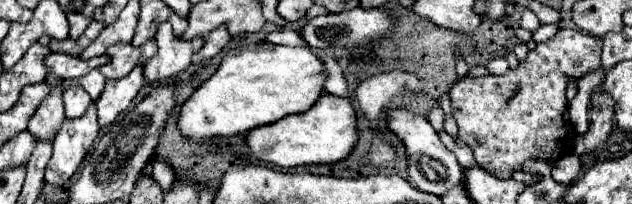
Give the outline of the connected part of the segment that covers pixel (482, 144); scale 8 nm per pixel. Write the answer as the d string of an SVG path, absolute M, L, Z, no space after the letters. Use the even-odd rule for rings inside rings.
M559 30L553 40L537 44L527 60L519 64L517 70L509 70L503 76L483 76L471 78L463 76L449 92L453 104L453 118L459 126L459 140L463 140L475 154L479 166L491 172L497 178L511 178L515 170L527 158L541 160L559 160L565 154L571 154L571 140L575 138L573 126L569 120L569 106L565 98L565 86L569 78L581 78L593 68L601 66L601 40L587 36L579 30Z

